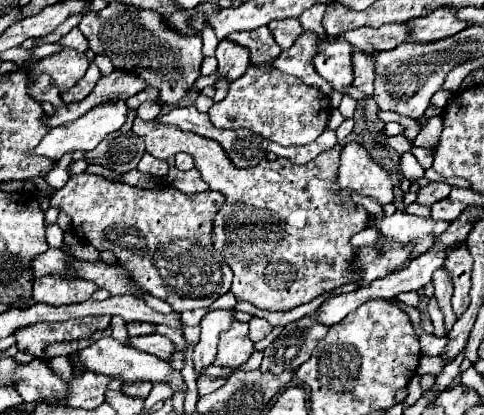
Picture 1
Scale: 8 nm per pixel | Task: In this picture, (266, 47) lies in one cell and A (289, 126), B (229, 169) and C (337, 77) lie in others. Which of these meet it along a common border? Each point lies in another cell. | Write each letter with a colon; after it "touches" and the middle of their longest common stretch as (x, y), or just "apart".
A: touches (262, 64)
B: apart
C: apart

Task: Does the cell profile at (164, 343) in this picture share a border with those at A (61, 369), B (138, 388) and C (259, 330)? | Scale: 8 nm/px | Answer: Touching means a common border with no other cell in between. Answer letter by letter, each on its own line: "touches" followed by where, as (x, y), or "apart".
A: apart
B: apart
C: apart

